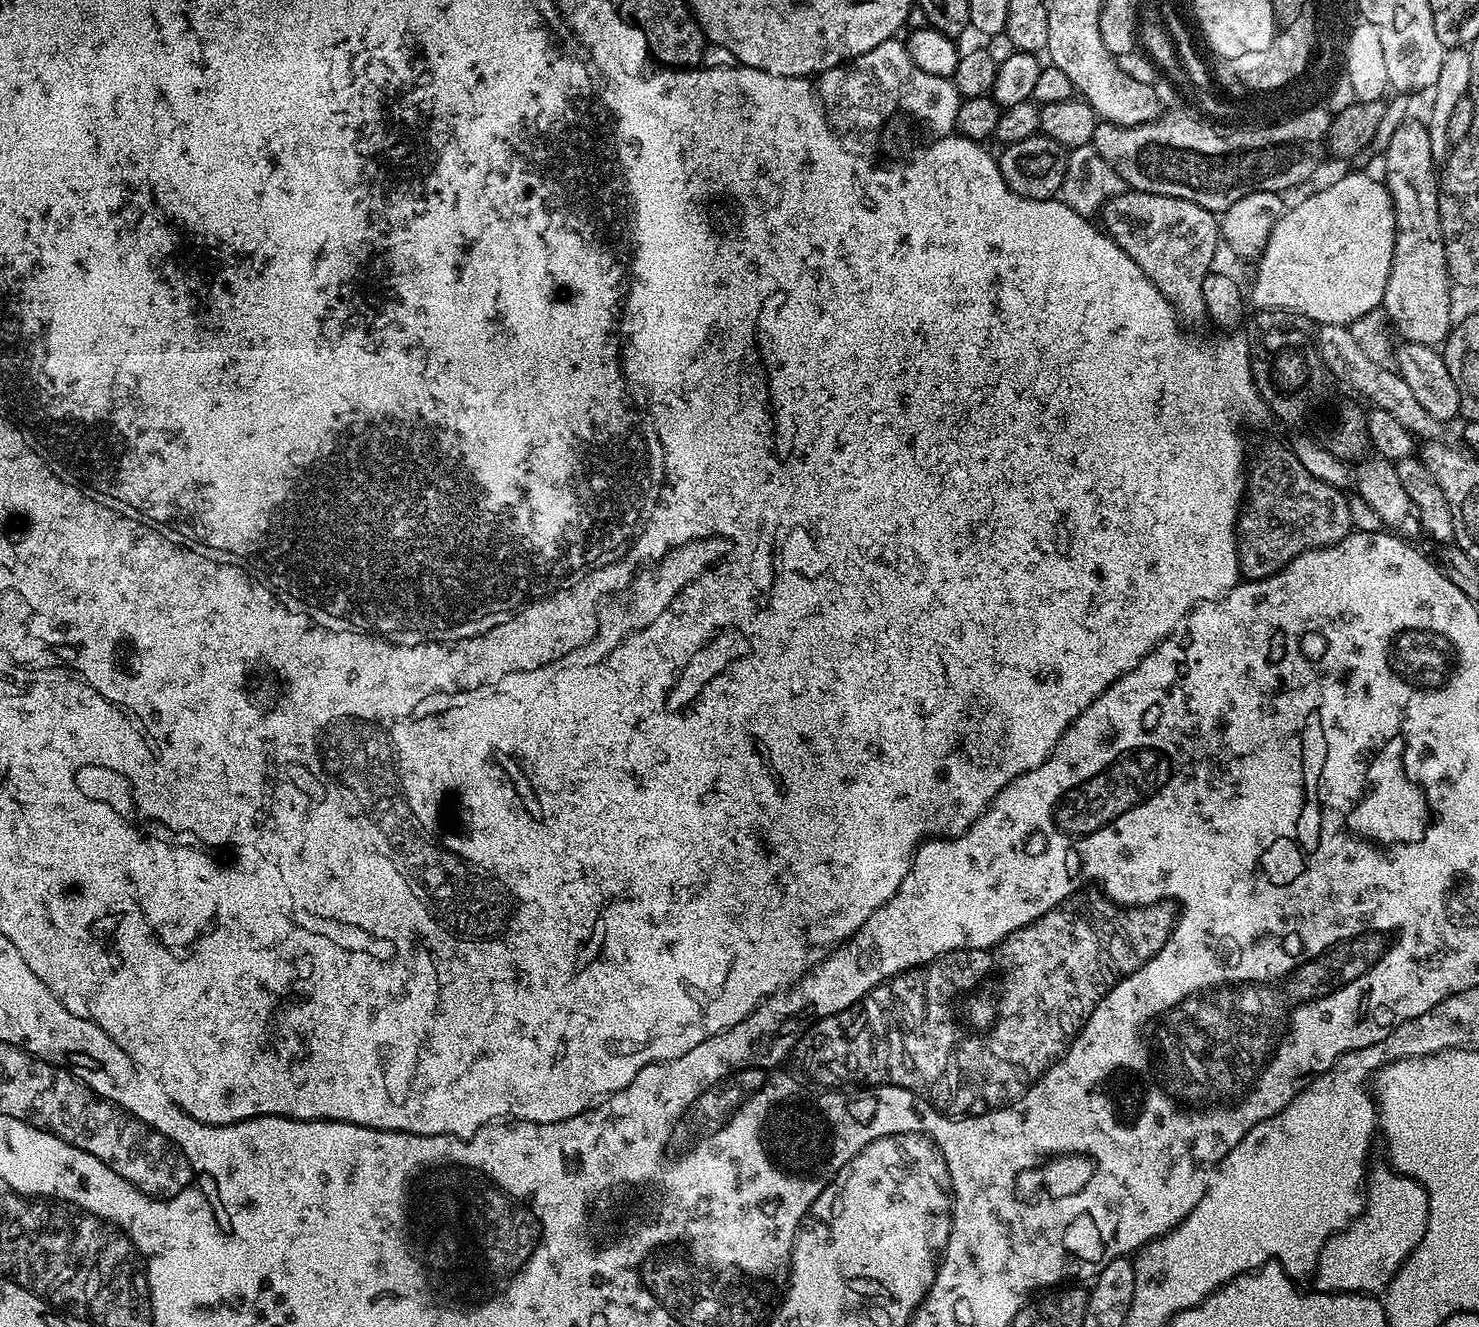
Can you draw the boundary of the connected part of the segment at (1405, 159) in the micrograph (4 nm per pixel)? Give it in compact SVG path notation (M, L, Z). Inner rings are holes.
M1407 118L1394 131L1389 146L1382 152L1386 160L1386 187L1392 196L1396 226L1404 228L1438 228L1440 221L1440 181L1438 168L1430 150L1427 123Z

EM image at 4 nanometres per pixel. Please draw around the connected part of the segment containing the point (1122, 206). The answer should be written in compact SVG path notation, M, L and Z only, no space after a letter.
M1125 190L1104 203L1103 216L1108 235L1135 258L1185 321L1205 315L1203 279L1213 271L1216 247L1222 244L1217 213L1186 198Z

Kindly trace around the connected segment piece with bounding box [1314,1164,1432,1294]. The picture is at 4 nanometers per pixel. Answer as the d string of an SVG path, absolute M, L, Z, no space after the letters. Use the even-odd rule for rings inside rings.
M1381 1164L1373 1173L1374 1185L1366 1193L1364 1212L1348 1227L1335 1232L1322 1246L1314 1273L1315 1291L1380 1294L1396 1276L1412 1251L1430 1230L1432 1207L1424 1187L1414 1178L1387 1171Z

